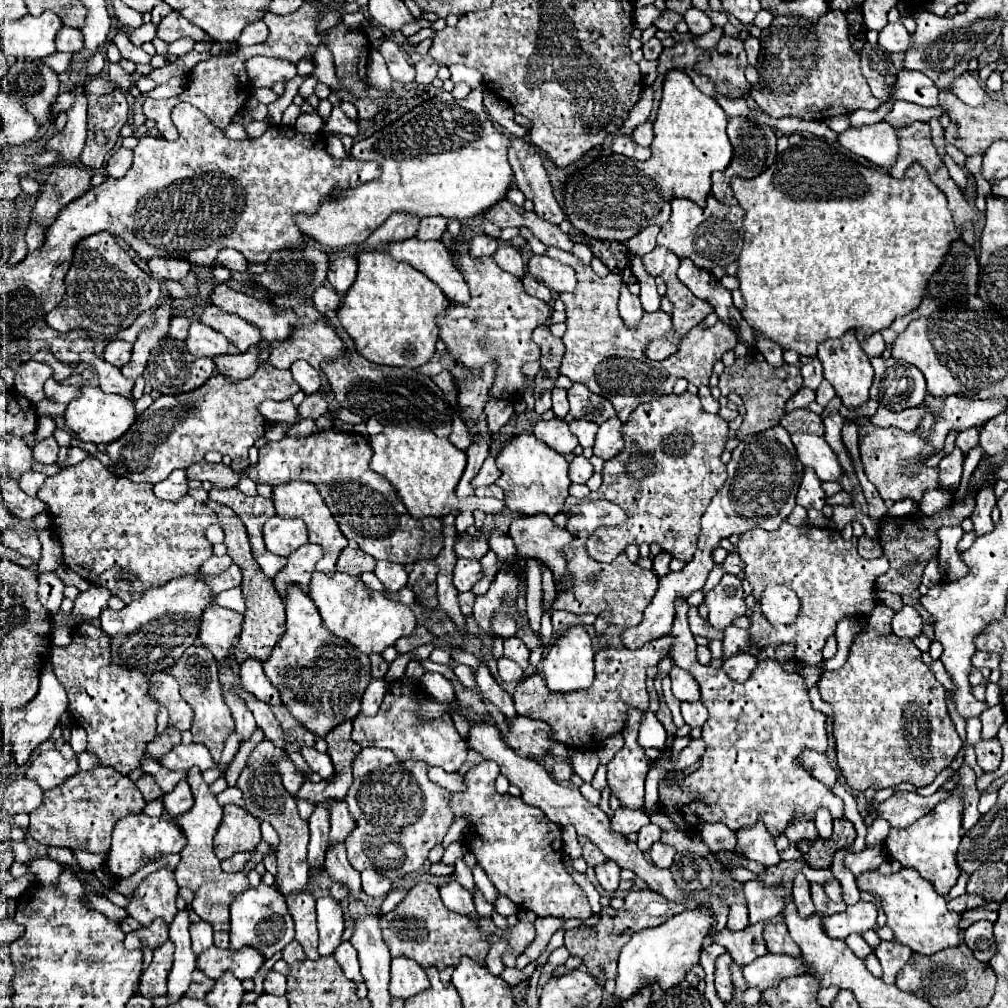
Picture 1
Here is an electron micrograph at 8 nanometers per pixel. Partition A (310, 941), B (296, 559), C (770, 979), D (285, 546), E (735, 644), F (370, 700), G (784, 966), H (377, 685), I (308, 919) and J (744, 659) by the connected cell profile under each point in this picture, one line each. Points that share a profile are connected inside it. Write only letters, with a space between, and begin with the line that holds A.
A I
B
C G
D
E
F H
J

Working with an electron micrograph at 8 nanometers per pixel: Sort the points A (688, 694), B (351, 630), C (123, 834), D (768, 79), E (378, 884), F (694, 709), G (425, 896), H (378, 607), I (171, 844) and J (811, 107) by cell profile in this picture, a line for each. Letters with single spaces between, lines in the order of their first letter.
A
B H
C I
D J
E
F
G

